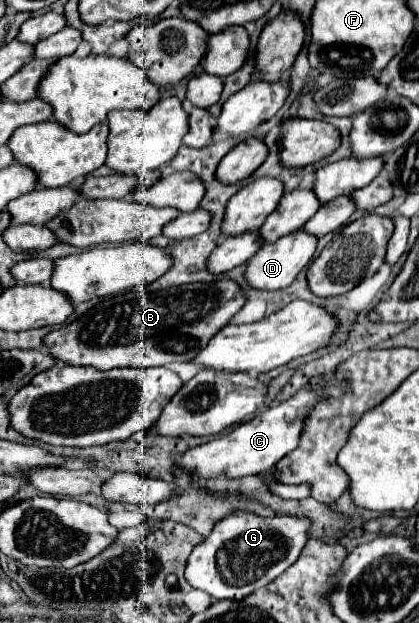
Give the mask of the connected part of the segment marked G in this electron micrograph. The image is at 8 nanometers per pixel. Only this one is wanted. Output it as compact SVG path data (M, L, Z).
M228 513L210 537L194 547L186 565L186 581L214 599L238 601L282 575L300 555L308 541L310 521L290 515L258 517L254 513Z

